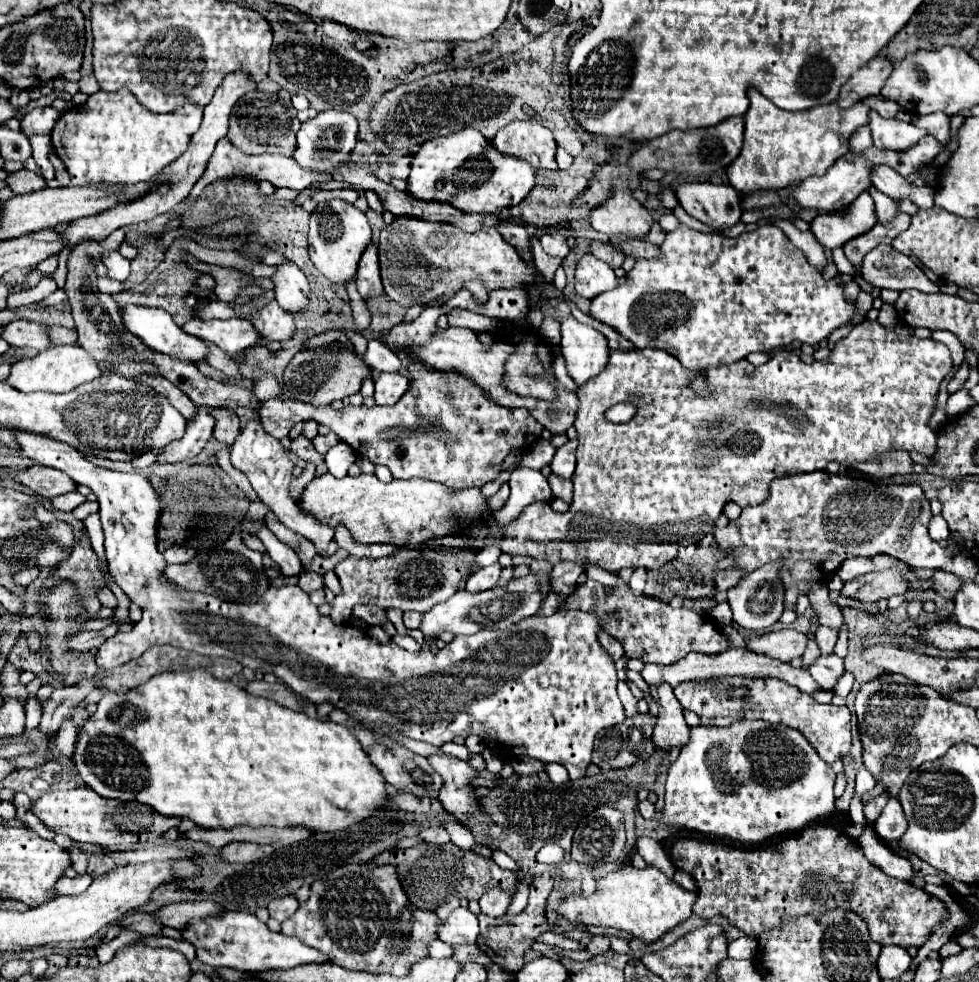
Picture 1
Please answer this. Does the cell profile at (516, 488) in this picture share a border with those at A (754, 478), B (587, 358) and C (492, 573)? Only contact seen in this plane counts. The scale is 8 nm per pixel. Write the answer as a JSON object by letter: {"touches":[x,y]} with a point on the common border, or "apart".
{"A":{"touches":[517,516]},"B":"apart","C":"apart"}

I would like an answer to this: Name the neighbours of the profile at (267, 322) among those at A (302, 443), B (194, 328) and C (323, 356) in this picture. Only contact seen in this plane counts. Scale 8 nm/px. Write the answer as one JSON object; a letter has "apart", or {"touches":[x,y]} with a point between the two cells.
{"A":"apart","B":{"touches":[256,328]},"C":"apart"}

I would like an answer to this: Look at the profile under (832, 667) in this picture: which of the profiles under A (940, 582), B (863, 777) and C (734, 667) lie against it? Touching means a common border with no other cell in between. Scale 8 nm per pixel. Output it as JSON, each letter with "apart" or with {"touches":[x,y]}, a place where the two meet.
{"A":"apart","B":"apart","C":{"touches":[813,678]}}

